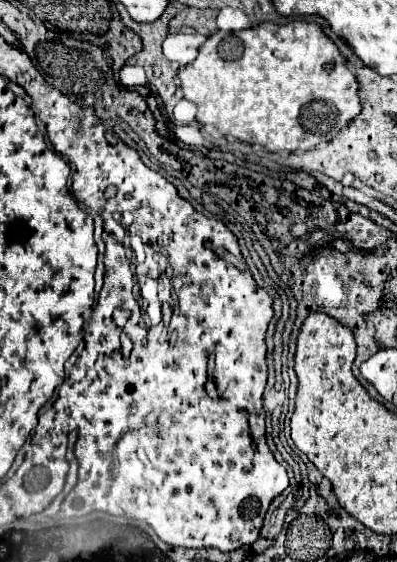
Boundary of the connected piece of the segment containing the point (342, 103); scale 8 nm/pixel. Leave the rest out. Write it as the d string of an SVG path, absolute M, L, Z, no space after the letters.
M295 20L289 22L285 26L277 26L277 24L259 24L255 28L247 28L241 32L221 32L217 30L215 34L211 34L205 44L199 48L197 58L189 64L179 68L179 80L181 80L181 90L183 96L193 102L197 106L197 122L201 124L211 124L215 126L223 136L225 134L233 134L237 140L249 142L249 144L261 144L271 152L295 152L295 150L311 150L321 142L329 142L331 138L337 136L337 132L341 130L341 126L345 126L349 120L353 120L359 112L361 112L361 102L359 102L359 82L357 78L347 70L345 58L341 56L339 48L325 36L323 28L317 22L305 22L305 20Z

